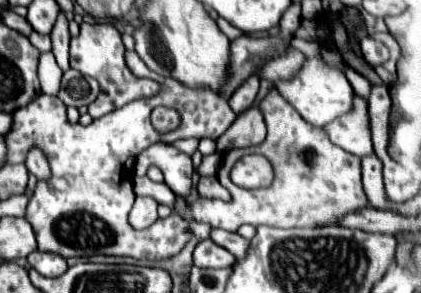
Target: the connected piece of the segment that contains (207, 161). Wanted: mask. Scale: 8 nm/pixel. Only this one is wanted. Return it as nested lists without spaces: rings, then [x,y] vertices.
[[[210,154],[210,156],[202,156],[202,162],[200,166],[196,168],[198,176],[216,176],[218,170],[220,170],[220,162],[222,162],[222,156],[220,154]]]

